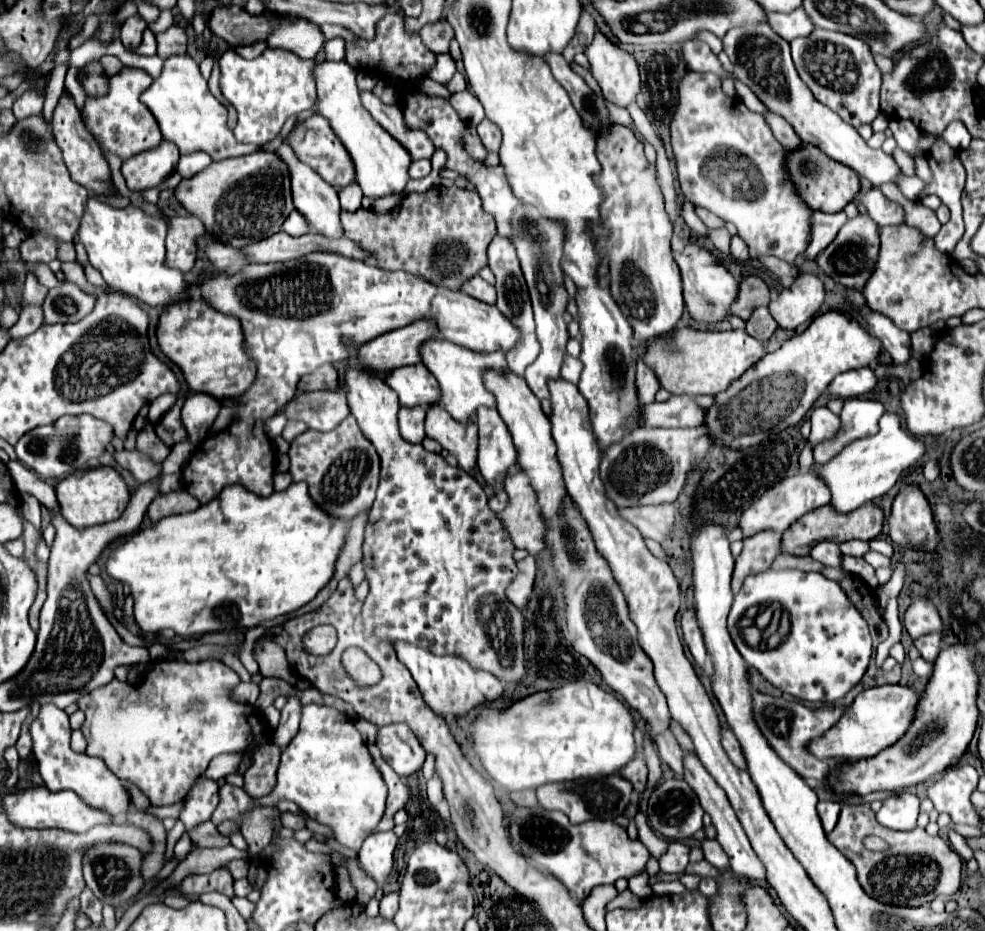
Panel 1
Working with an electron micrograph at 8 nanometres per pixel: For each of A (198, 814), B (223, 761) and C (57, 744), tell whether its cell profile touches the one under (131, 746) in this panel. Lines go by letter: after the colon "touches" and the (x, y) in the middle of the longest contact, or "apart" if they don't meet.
A: touches (190, 785)
B: touches (221, 754)
C: touches (104, 764)

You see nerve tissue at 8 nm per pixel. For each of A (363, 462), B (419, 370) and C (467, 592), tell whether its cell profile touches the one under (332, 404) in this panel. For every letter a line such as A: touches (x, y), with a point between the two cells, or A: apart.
A: touches (330, 429)
B: apart
C: touches (346, 401)

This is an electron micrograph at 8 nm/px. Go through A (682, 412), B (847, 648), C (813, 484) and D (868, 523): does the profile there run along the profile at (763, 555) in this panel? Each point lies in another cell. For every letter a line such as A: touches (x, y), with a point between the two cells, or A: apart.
A: apart
B: touches (749, 574)
C: touches (761, 531)
D: touches (781, 542)

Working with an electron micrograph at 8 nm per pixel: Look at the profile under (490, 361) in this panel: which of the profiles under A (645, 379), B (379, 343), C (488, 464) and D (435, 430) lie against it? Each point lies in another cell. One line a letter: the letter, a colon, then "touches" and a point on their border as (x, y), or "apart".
A: apart
B: touches (421, 346)
C: touches (479, 408)
D: touches (453, 418)

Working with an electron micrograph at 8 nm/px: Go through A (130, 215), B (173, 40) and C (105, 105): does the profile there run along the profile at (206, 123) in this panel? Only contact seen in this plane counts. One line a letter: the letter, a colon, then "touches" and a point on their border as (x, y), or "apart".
A: apart
B: touches (175, 53)
C: touches (151, 111)

